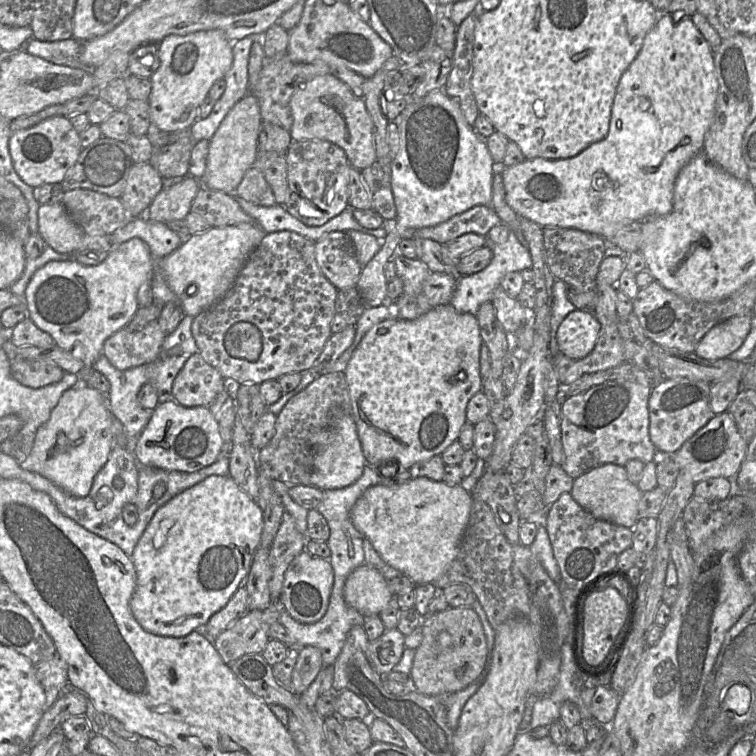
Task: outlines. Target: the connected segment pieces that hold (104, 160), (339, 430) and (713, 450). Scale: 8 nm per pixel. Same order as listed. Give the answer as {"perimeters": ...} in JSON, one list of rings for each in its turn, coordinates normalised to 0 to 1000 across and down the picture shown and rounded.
{"perimeters":[[[[134,180],[118,193],[108,196],[103,210],[81,241],[82,251],[89,254],[98,250],[118,250],[146,261],[160,262],[175,217],[173,197],[165,187]]],[[[464,548],[451,550],[431,567],[411,577],[410,587],[415,597],[410,631],[413,643],[426,649],[450,647],[464,642],[478,630],[484,607]]],[[[964,544],[944,549],[938,558],[917,574],[889,601],[899,622],[907,622],[918,639],[939,632],[971,634],[989,595],[989,585],[978,573]]]]}

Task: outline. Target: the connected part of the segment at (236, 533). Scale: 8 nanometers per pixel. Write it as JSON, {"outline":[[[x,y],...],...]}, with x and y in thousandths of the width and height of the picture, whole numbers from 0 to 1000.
{"outline":[[[276,630],[214,668],[202,681],[173,735],[180,754],[180,776],[172,794],[172,806],[181,823],[194,836],[218,843],[243,843],[254,835],[266,833],[276,819],[300,799],[323,771],[331,755],[336,734],[344,722],[348,696],[348,677],[345,672],[337,661],[315,644],[304,630]]]}

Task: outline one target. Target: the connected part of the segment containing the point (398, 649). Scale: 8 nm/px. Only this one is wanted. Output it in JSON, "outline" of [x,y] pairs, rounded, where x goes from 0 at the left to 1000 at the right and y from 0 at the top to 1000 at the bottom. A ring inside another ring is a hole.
{"outline":[[[511,832],[497,847],[488,848],[488,861],[497,886],[504,893],[512,893],[529,874],[534,854],[536,841],[526,833]]]}

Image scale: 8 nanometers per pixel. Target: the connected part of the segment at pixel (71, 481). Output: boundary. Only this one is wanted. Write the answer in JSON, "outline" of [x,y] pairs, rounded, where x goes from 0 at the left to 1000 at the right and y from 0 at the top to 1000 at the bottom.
{"outline":[[[114,509],[97,512],[82,521],[63,557],[49,569],[42,595],[26,615],[33,622],[62,632],[98,657],[112,657],[118,653],[126,630],[143,610],[152,589],[147,571],[148,558],[149,550],[140,522]]]}

